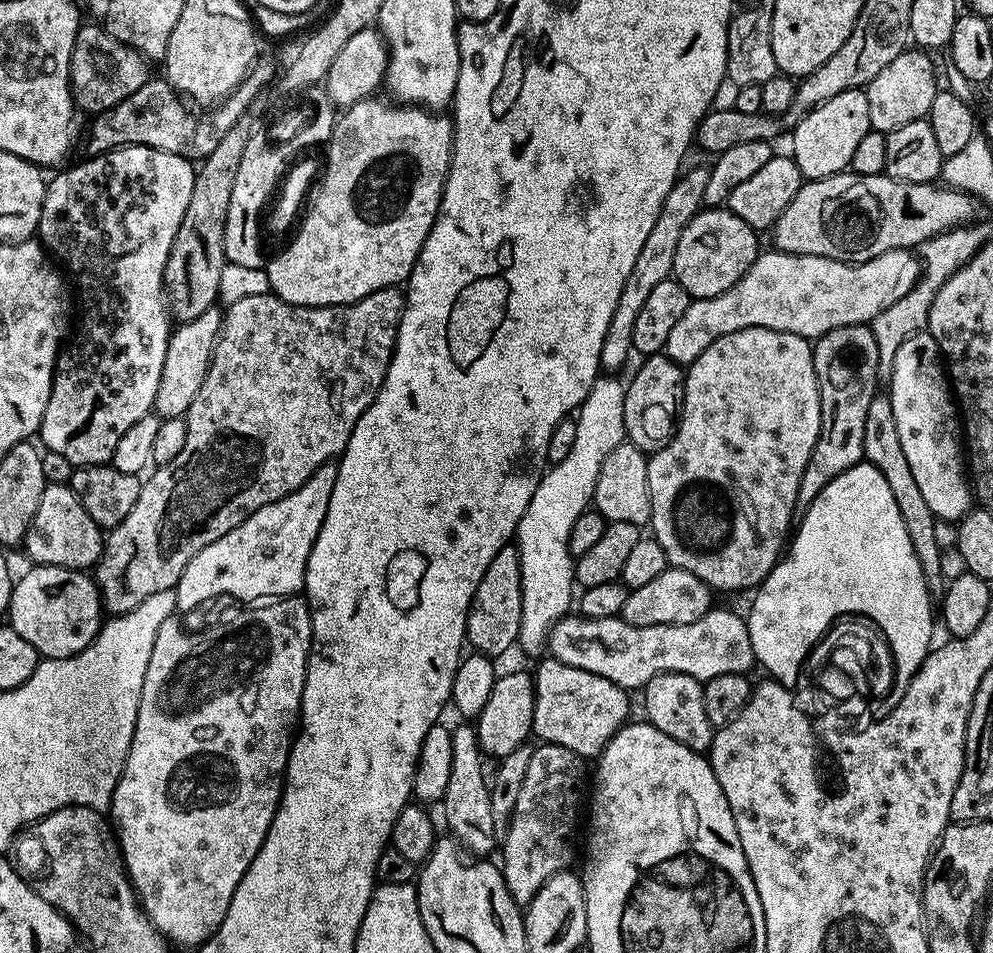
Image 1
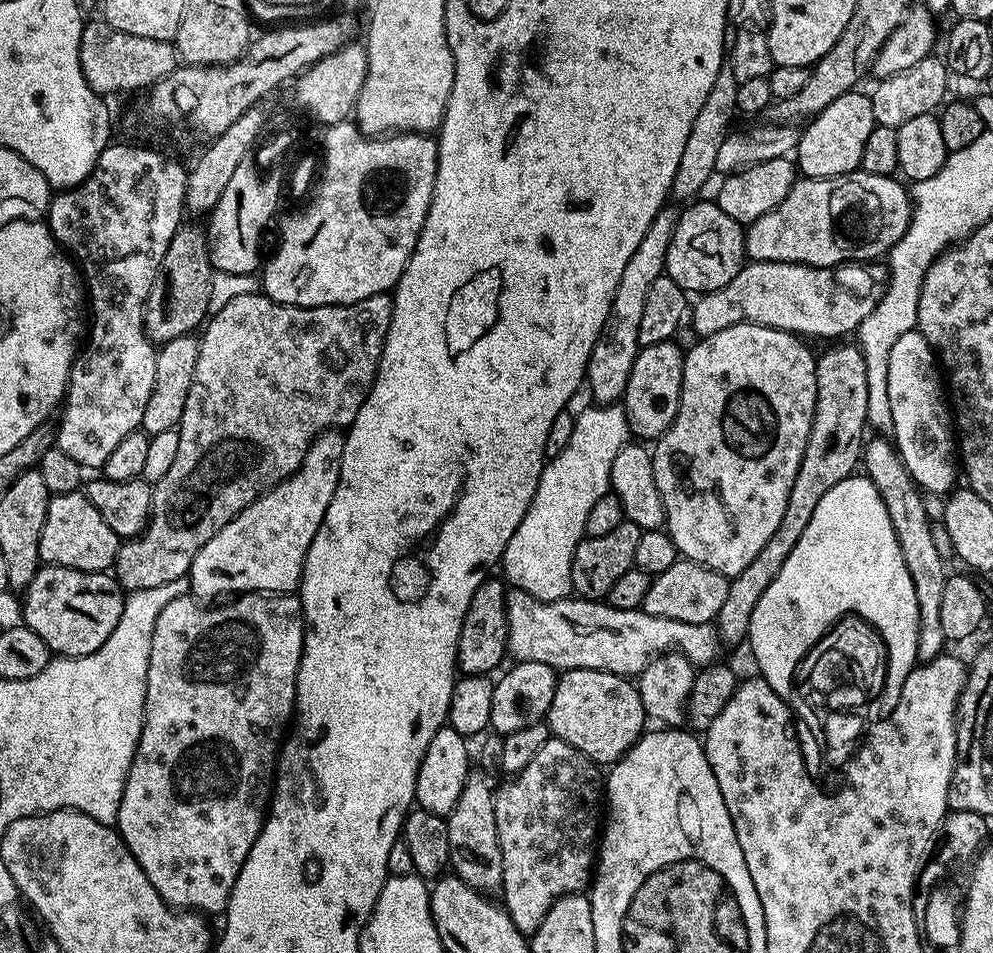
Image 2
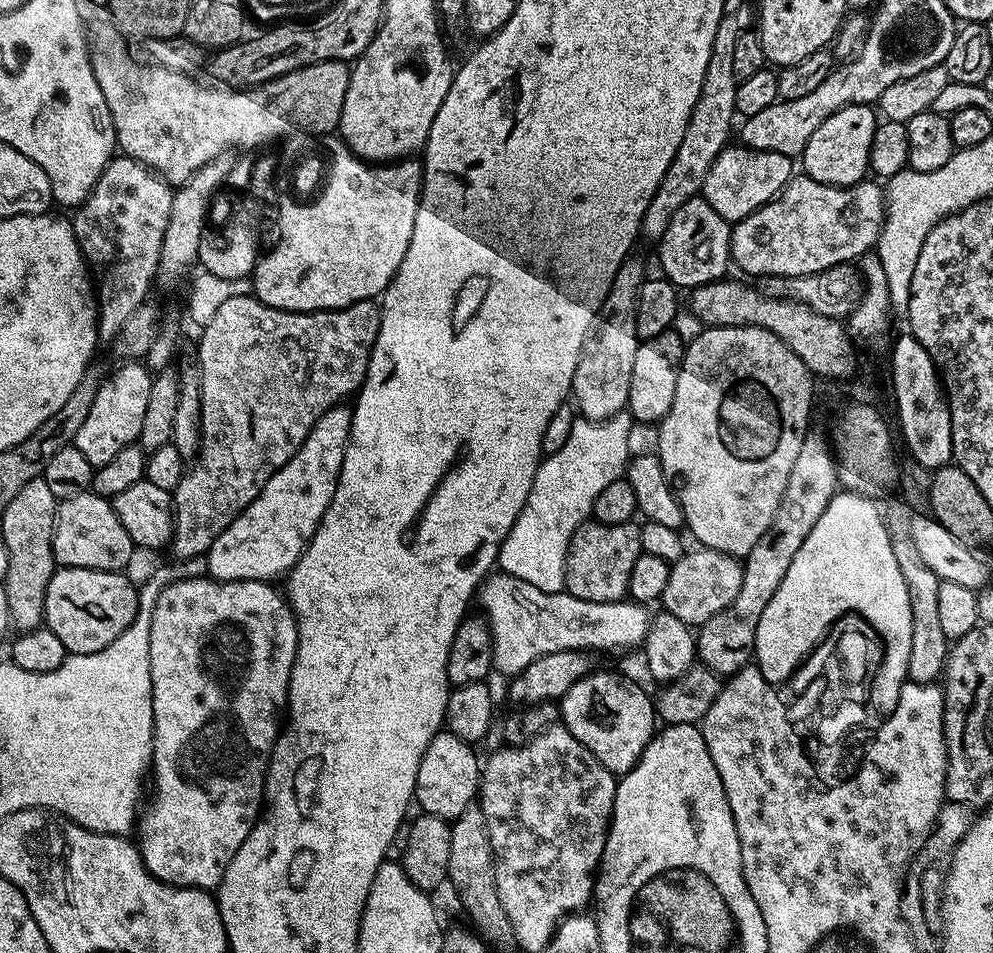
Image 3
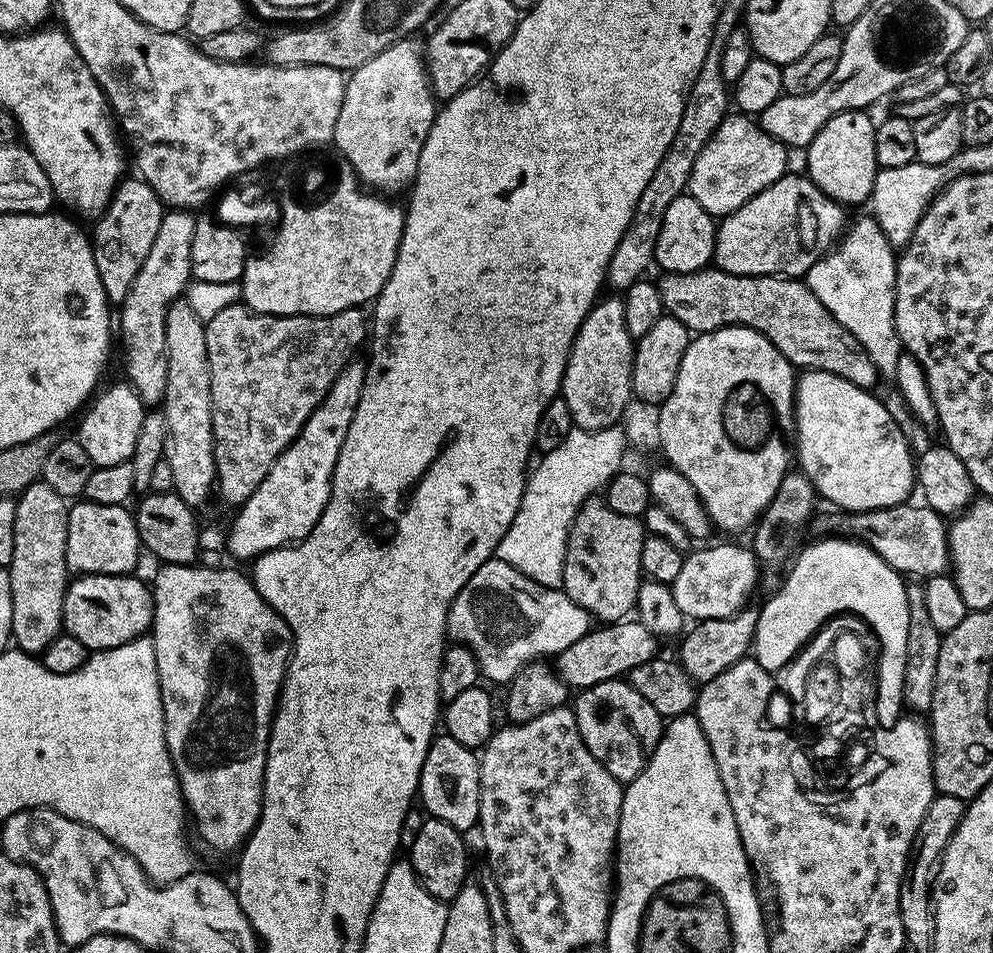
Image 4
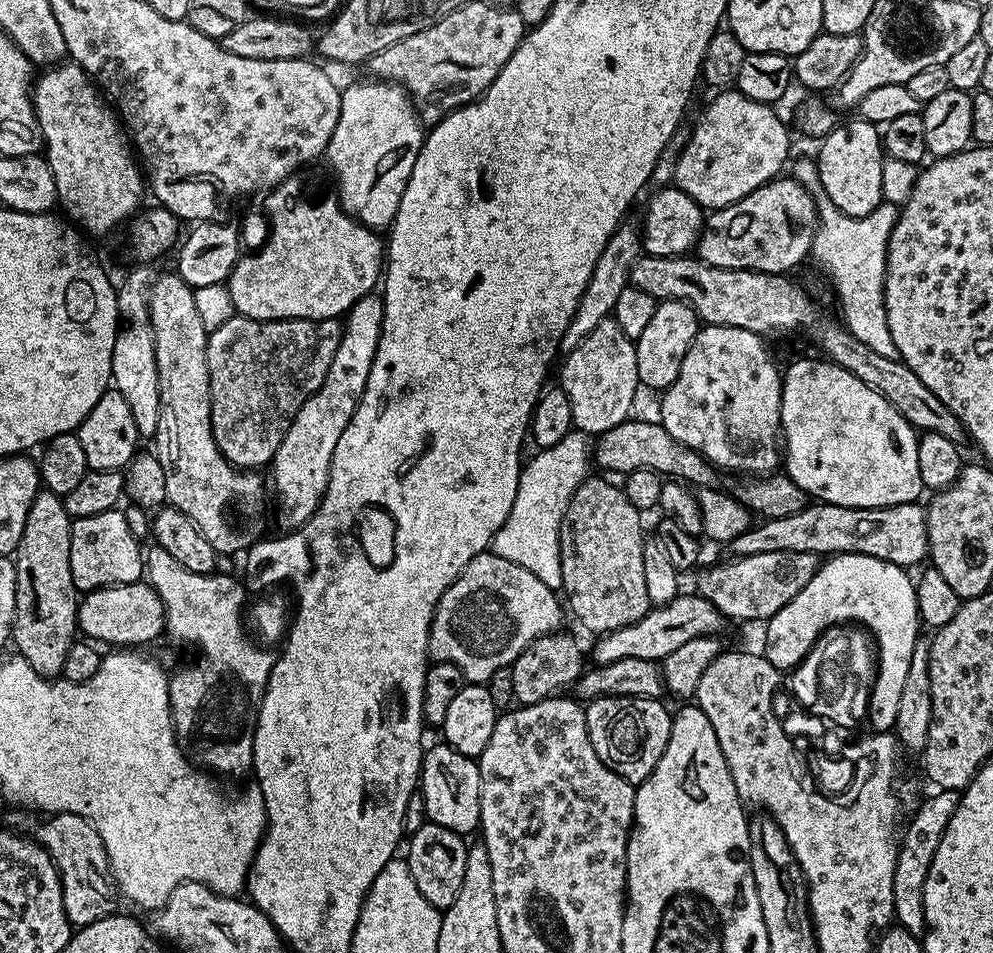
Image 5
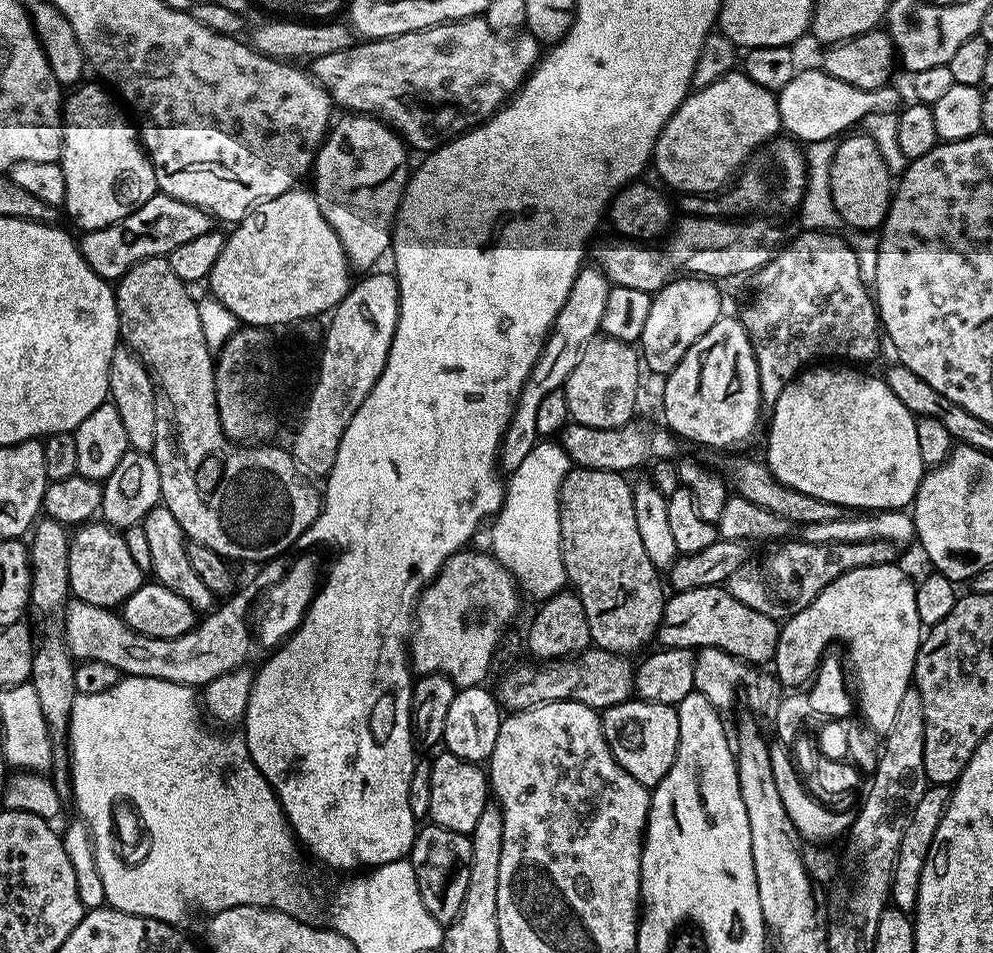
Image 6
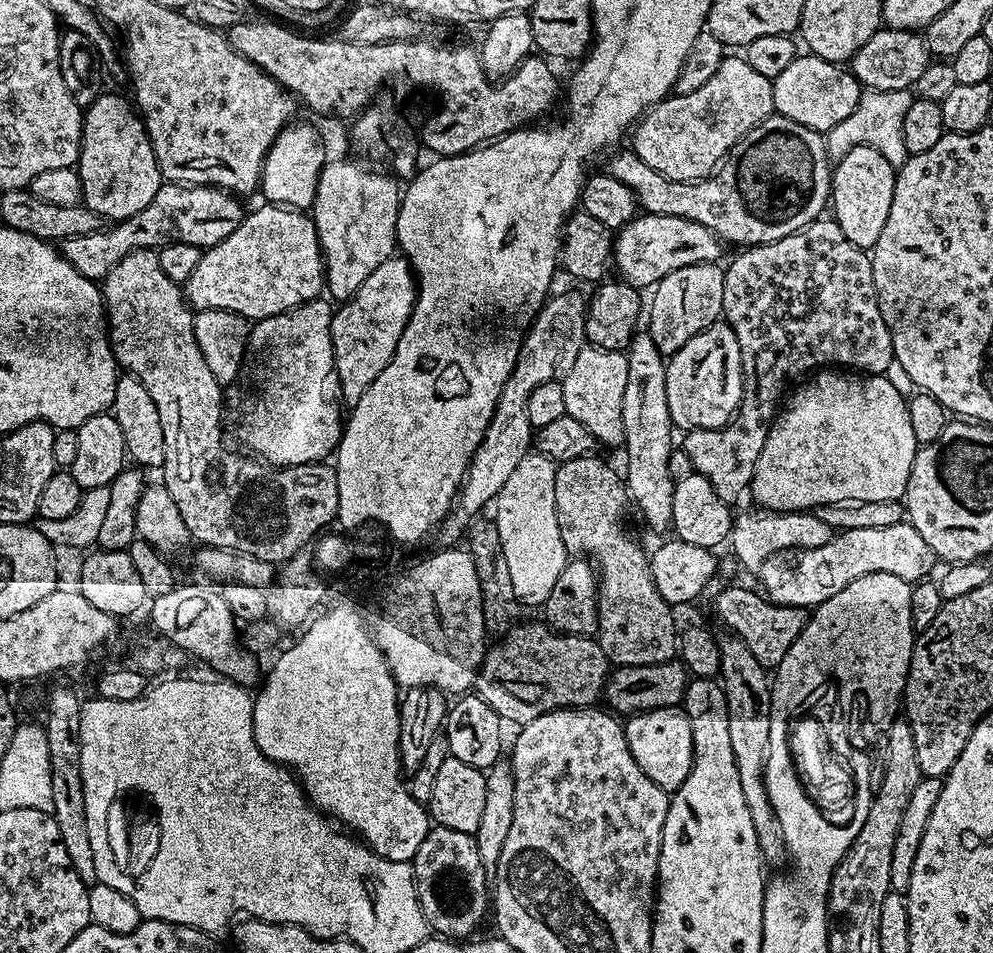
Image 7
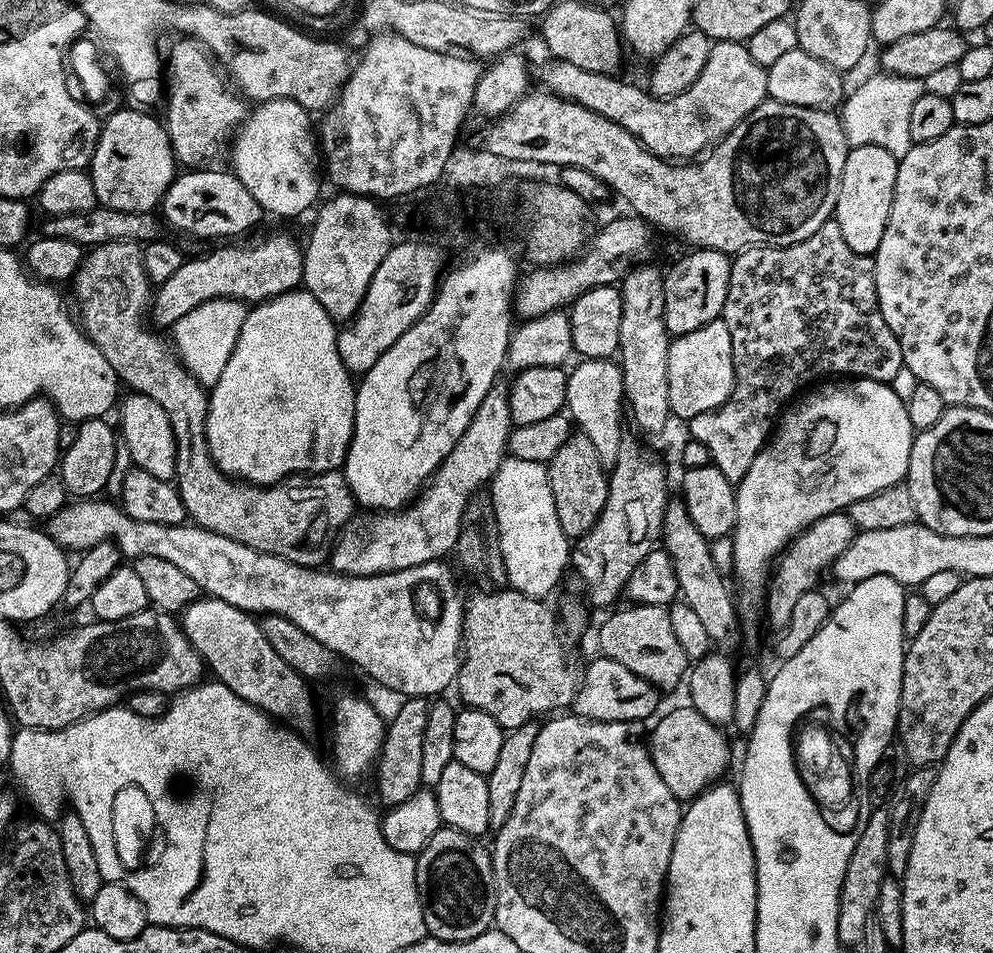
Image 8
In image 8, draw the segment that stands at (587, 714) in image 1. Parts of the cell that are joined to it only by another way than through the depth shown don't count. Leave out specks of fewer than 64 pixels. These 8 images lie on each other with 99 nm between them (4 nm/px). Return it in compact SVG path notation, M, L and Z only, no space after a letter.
M691 706L676 708L662 716L650 728L650 735L646 740L648 752L654 766L658 766L658 774L662 774L662 782L670 786L670 794L674 794L674 798L681 802L687 802L695 796L701 796L723 777L720 775L727 770L732 752L728 749L727 738L724 737L725 729L702 718L702 714L698 714L698 710Z

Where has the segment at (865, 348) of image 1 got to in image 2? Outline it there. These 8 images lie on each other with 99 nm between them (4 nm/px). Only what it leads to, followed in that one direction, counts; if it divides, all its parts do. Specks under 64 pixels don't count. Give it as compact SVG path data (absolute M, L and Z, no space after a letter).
M848 342L833 343L825 347L828 349L824 353L816 356L816 409L810 426L810 438L798 466L794 486L790 486L790 499L786 502L786 511L782 513L782 522L778 522L778 530L774 530L770 542L762 546L758 558L754 558L742 574L731 577L726 602L722 602L722 610L714 621L714 627L725 645L743 645L747 641L750 618L754 614L754 606L758 606L758 598L762 598L766 586L774 582L782 562L790 558L790 550L794 550L798 538L802 538L802 530L806 530L818 502L822 502L822 494L834 490L838 482L853 475L861 463L866 443L864 432L868 428L866 358L862 358L855 343L844 343Z

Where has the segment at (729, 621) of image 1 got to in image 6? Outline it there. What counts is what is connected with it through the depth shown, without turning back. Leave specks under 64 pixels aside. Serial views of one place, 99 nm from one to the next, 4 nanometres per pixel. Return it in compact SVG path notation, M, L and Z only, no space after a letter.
M461 550L455 552L450 559L444 564L444 569L433 578L431 584L425 588L419 600L416 601L416 619L414 621L414 627L410 637L410 663L420 676L426 674L442 674L443 676L449 676L450 679L456 683L457 689L461 688L474 688L485 683L484 679L490 676L490 669L492 666L492 659L496 653L496 648L500 644L500 641L505 639L506 633L504 632L508 628L508 623L516 616L516 611L520 608L520 596L518 591L518 585L516 579L513 578L508 571L506 571L499 562L496 561L496 557L484 552L468 552L469 550Z

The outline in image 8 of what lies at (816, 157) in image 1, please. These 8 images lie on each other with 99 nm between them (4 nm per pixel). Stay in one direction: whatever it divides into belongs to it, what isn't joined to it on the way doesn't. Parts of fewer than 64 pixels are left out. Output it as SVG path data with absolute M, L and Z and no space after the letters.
M867 144L847 149L834 219L842 230L842 238L846 238L846 246L863 256L875 254L878 242L882 242L882 230L886 230L894 198L897 163L898 158L890 150L882 150L882 146Z

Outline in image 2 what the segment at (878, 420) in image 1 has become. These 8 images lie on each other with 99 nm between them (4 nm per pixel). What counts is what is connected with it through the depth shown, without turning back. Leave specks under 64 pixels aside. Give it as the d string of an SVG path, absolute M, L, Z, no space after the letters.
M881 434L872 437L864 445L862 468L870 482L874 482L874 490L882 494L882 502L886 502L886 514L890 514L890 526L894 526L894 534L902 550L902 562L906 562L906 570L910 570L910 582L914 582L914 594L918 597L917 661L932 660L941 655L946 647L940 613L942 593L946 590L950 569L944 565L944 556L936 545L936 536L932 533L932 520L928 517L927 506L924 505L925 497L906 470L895 443Z

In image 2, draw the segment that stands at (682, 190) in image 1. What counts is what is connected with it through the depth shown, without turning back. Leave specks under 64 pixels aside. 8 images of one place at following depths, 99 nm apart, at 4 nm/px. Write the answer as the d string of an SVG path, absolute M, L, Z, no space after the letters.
M671 206L661 208L654 222L650 222L650 230L646 230L642 242L638 242L638 250L634 250L630 262L626 262L622 278L618 278L618 290L612 299L610 314L588 359L586 392L588 388L597 405L615 404L624 399L626 382L630 382L630 370L634 370L634 358L641 349L638 342L638 321L642 319L642 310L646 306L646 294L654 278L665 275L666 250L670 250L670 238L674 238L679 217L680 212Z

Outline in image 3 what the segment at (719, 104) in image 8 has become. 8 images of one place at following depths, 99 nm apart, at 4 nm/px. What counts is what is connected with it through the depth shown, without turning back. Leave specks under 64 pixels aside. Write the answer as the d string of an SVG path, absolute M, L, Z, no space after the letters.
M729 146L720 151L718 158L714 158L714 166L710 166L710 174L706 174L702 195L710 206L714 206L714 210L718 210L718 214L722 214L724 220L741 220L779 196L794 175L792 164L794 160L790 156Z

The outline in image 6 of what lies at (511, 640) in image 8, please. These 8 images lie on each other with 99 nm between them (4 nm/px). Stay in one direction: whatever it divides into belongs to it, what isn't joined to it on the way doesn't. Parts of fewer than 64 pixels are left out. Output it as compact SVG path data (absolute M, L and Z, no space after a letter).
M589 646L577 656L569 656L567 660L528 662L532 664L520 662L499 677L498 700L505 709L512 712L520 712L524 708L533 708L555 700L582 702L582 706L597 710L613 708L629 699L634 692L634 664L628 660L631 659L619 652Z

